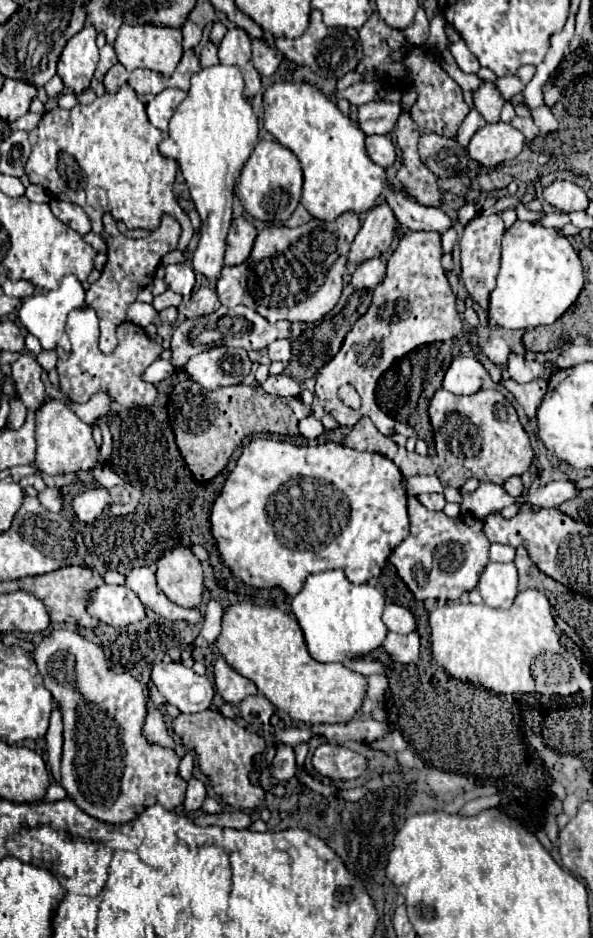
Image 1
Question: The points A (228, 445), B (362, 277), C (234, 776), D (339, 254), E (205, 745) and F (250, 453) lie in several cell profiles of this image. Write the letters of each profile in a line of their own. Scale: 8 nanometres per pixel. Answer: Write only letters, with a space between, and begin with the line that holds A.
A
B
C E
D
F

